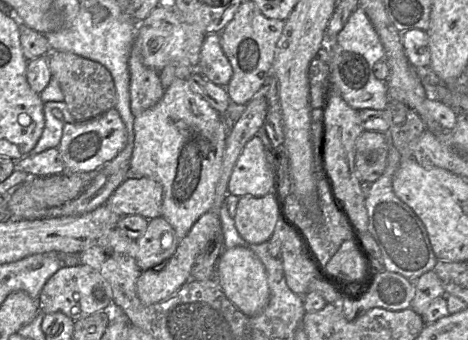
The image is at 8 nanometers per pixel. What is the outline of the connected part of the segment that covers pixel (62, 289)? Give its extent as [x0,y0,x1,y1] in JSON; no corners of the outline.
[38,264,113,321]

